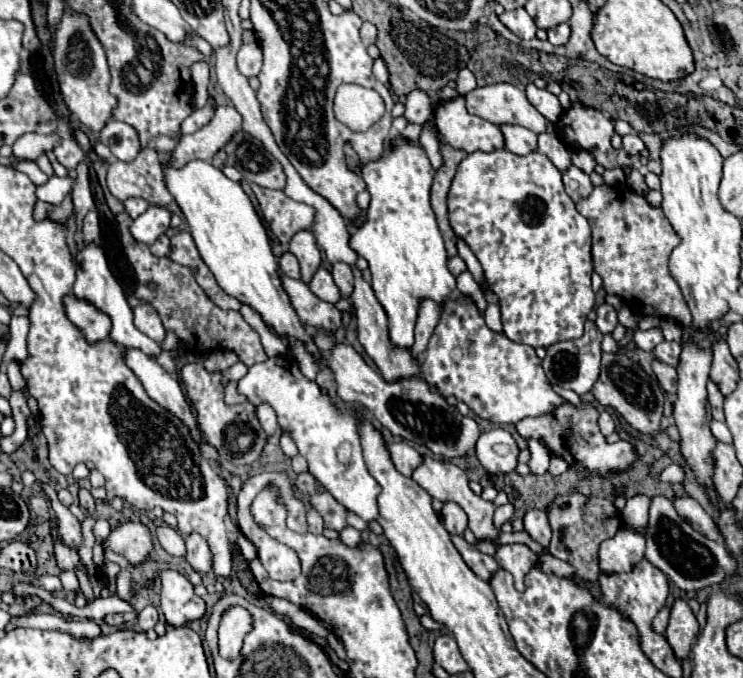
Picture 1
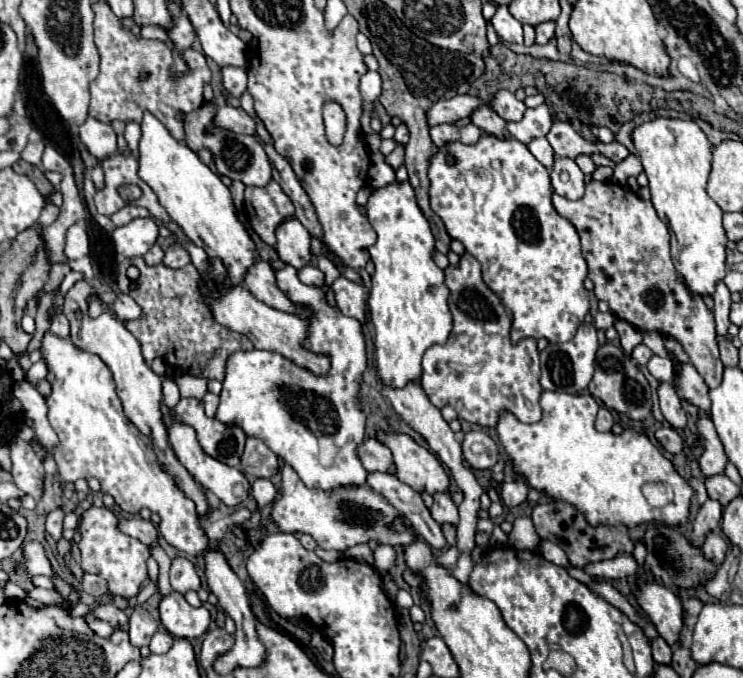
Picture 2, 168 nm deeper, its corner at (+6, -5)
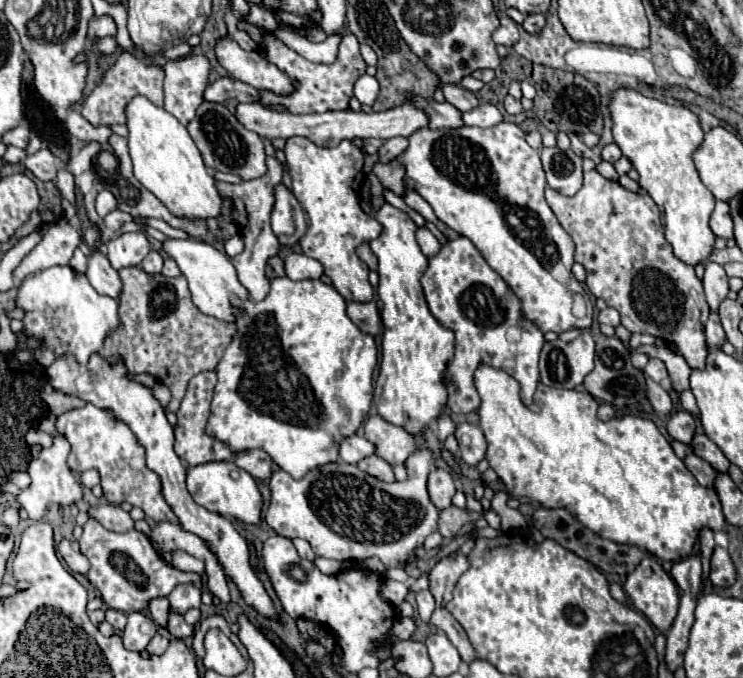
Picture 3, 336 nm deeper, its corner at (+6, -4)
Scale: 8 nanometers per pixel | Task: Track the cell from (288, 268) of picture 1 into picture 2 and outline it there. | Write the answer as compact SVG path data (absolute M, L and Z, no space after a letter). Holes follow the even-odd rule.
M284 266L276 272L276 280L278 288L292 302L314 312L304 346L312 352L328 354L332 358L330 372L328 376L314 376L276 352L236 352L228 358L216 418L224 424L240 426L248 436L262 438L276 456L294 468L308 488L312 486L332 492L334 488L364 486L368 472L358 460L358 448L364 442L366 418L356 404L360 378L366 368L362 324L344 316L338 308L330 308L320 288L306 286L298 280L296 268ZM320 438L332 440L326 444L330 448L322 450Z

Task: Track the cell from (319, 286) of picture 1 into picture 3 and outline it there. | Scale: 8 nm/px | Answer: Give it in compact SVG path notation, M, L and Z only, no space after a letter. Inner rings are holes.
M288 253L284 257L284 267L286 267L286 277L294 279L294 281L302 281L302 279L320 279L322 265L316 259L310 259L302 253Z

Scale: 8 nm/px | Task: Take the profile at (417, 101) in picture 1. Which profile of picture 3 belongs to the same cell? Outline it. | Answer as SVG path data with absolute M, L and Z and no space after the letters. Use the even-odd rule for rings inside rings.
M394 137L382 143L382 147L378 149L378 161L380 163L390 163L398 153L402 153L406 149L406 139L404 137Z

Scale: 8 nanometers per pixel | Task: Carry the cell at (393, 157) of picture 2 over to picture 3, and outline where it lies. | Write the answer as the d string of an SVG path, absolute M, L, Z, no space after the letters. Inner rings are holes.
M390 161L388 165L382 165L382 163L374 163L374 169L372 173L380 179L382 187L396 193L398 197L404 197L406 195L406 189L404 189L404 183L402 183L402 175L404 175L404 167L398 165L396 161Z

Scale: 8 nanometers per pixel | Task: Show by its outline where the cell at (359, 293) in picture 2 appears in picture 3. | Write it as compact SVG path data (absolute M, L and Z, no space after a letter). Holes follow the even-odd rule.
M348 303L348 315L358 325L358 329L366 335L382 335L382 317L378 305L370 303Z

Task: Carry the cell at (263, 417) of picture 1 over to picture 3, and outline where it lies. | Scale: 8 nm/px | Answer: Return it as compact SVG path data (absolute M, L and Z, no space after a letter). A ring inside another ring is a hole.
M246 451L238 453L234 463L248 471L254 479L268 479L272 475L272 461L264 451Z

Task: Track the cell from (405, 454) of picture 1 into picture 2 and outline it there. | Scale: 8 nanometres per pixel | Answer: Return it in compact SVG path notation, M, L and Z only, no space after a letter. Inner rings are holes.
M376 438L366 440L358 448L358 458L362 460L362 464L368 472L390 472L390 474L394 474L394 460L390 456L390 450L382 442L378 442Z

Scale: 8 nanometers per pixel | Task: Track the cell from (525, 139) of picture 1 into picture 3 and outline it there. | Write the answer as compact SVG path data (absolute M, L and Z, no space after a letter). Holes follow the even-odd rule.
M440 83L440 89L444 93L444 99L448 103L452 103L456 109L460 111L470 111L472 107L478 105L478 99L472 91L464 89L464 87L456 87L456 85L448 85L448 83Z

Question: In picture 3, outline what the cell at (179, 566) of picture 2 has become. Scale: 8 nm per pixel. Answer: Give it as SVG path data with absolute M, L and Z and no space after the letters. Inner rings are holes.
M178 585L168 595L168 601L170 601L170 609L180 615L184 615L188 609L198 609L202 605L200 591L194 585Z

